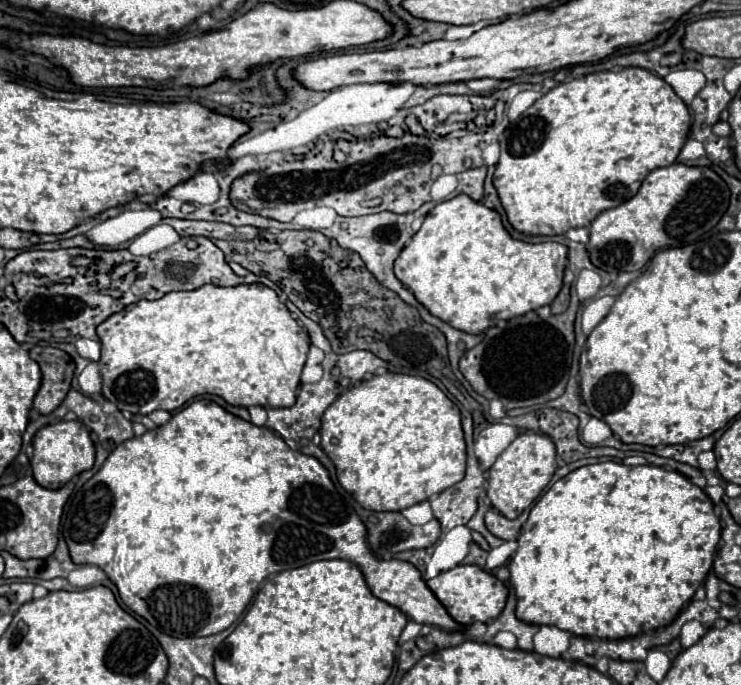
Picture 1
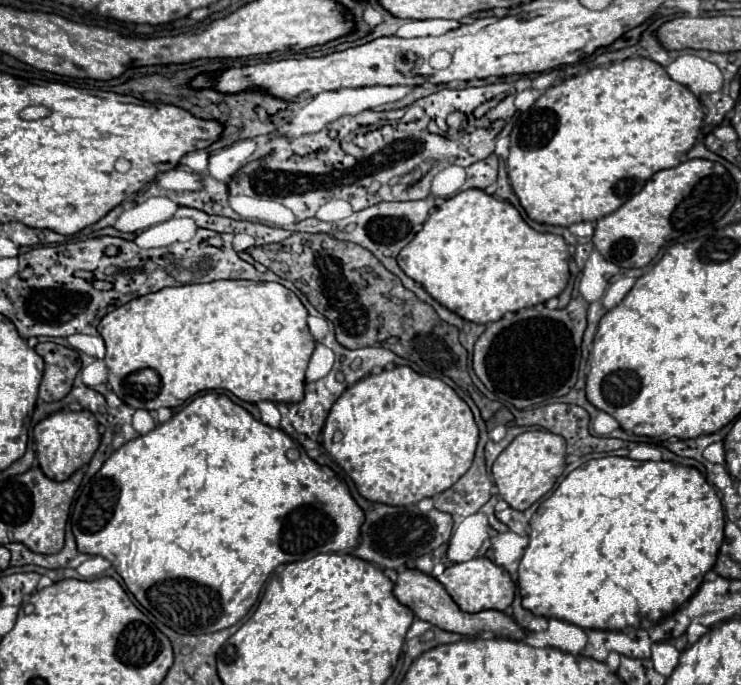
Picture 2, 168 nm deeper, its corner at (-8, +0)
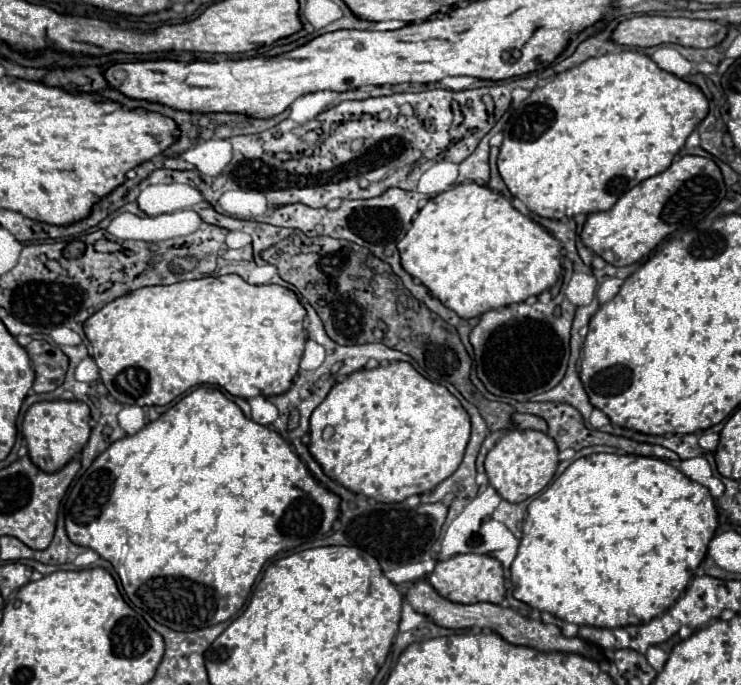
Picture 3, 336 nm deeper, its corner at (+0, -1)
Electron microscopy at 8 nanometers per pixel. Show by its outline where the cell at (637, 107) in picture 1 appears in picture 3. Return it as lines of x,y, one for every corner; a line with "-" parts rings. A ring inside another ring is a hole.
635,50
611,52
589,58
583,64
557,74
551,82
535,88
509,116
503,128
503,146
497,168
509,192
519,198
531,212
543,218
561,220
577,214
609,210
635,182
643,182
667,170
675,154
695,126
707,116
703,92
661,70
649,56

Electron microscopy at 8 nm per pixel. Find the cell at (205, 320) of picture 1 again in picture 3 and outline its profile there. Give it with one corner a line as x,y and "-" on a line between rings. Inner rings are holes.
227,274
227,276
209,276
209,278
201,278
201,280
189,280
189,282
177,282
171,286
147,286
147,288
139,288
131,294
125,294
113,302
109,302
107,306
103,306
99,312
95,312
87,322
85,322
85,336
93,346
93,360
99,366
101,372
101,382
105,384
105,388
109,390
109,396
113,396
119,404
137,404
137,406
167,406
169,402
173,402
177,396
185,394
187,390
195,388
195,386
203,386
203,384
215,384
225,388
231,396
239,396
239,398
255,398
255,396
277,396
277,394
285,394
285,390
289,390
289,386
293,384
293,378
299,370
299,360
303,356
305,350
305,330
303,330
303,318
305,318
305,308
301,306
301,302
297,300
295,292
283,286
275,286
275,284
267,284
267,286
253,286
249,282
245,282
241,276
237,274

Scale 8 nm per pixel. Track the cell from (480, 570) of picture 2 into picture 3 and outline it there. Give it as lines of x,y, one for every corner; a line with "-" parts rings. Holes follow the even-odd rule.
457,554
449,560
437,562
435,570
429,576
429,582
443,598
457,604
477,604
477,602
501,604
505,598
505,586
503,586
505,578
501,562
483,554

